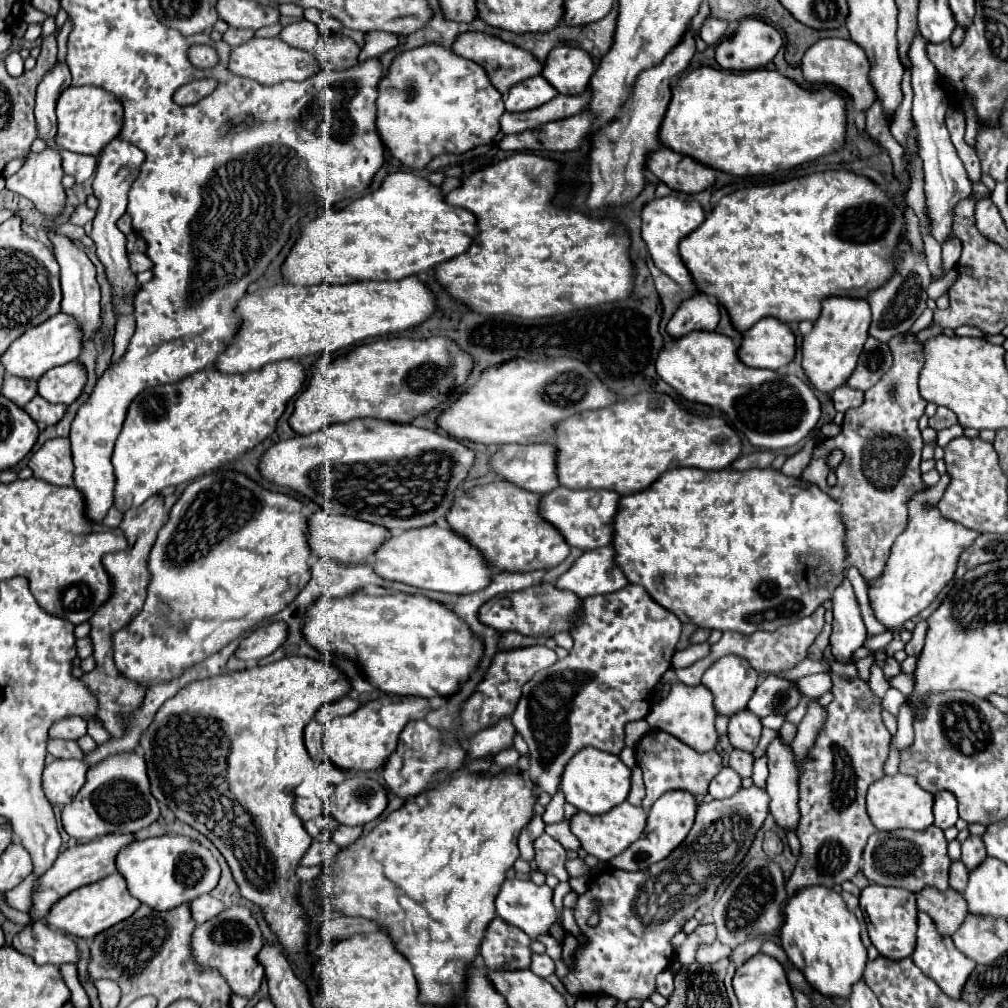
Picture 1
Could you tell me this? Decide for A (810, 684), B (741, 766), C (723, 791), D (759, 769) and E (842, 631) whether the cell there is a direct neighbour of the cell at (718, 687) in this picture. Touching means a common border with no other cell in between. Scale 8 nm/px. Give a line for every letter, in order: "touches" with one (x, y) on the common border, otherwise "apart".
A: apart
B: apart
C: apart
D: apart
E: apart

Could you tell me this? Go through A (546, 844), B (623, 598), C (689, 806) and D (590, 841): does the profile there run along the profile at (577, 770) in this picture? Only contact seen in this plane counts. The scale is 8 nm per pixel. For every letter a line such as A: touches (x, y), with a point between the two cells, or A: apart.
A: apart
B: touches (579, 751)
C: apart
D: touches (602, 812)

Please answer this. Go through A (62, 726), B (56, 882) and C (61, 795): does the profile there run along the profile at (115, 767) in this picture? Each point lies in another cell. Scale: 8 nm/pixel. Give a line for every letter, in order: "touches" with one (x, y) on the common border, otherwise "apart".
A: apart
B: touches (105, 835)
C: touches (80, 788)

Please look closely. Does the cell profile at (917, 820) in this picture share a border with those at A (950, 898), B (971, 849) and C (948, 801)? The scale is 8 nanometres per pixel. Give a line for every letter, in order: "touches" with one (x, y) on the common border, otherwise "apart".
A: apart
B: apart
C: touches (932, 810)

